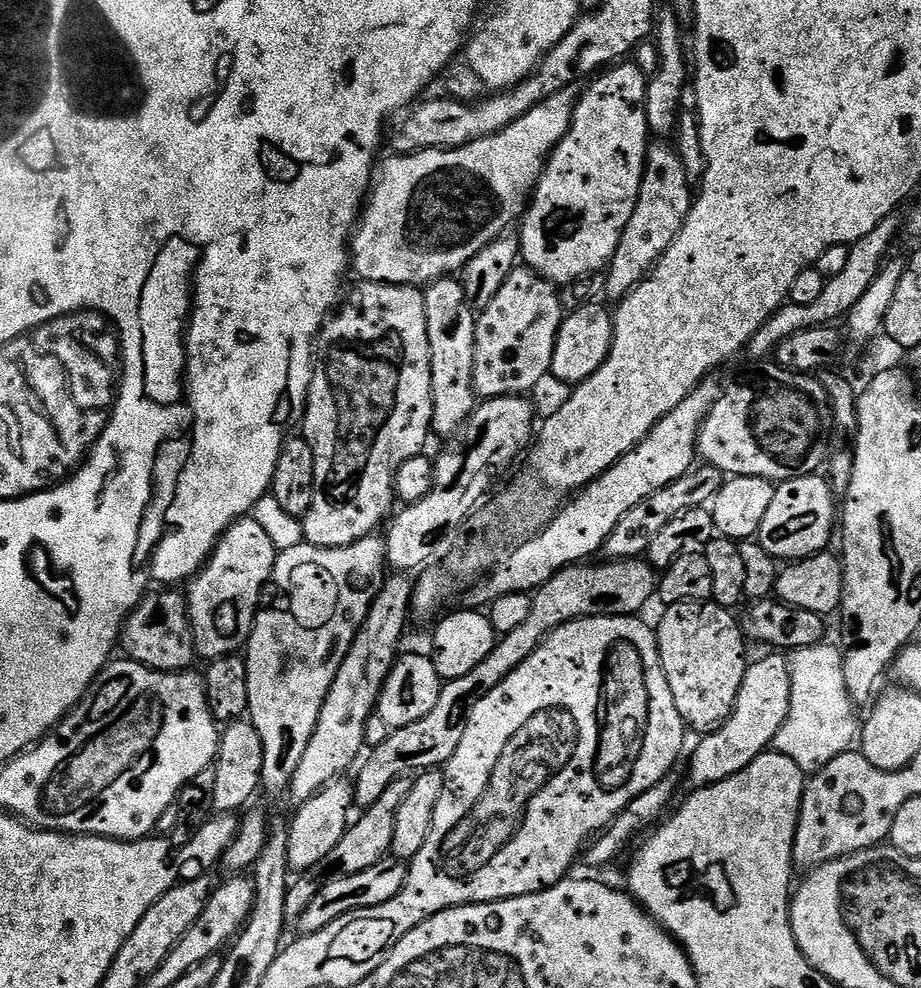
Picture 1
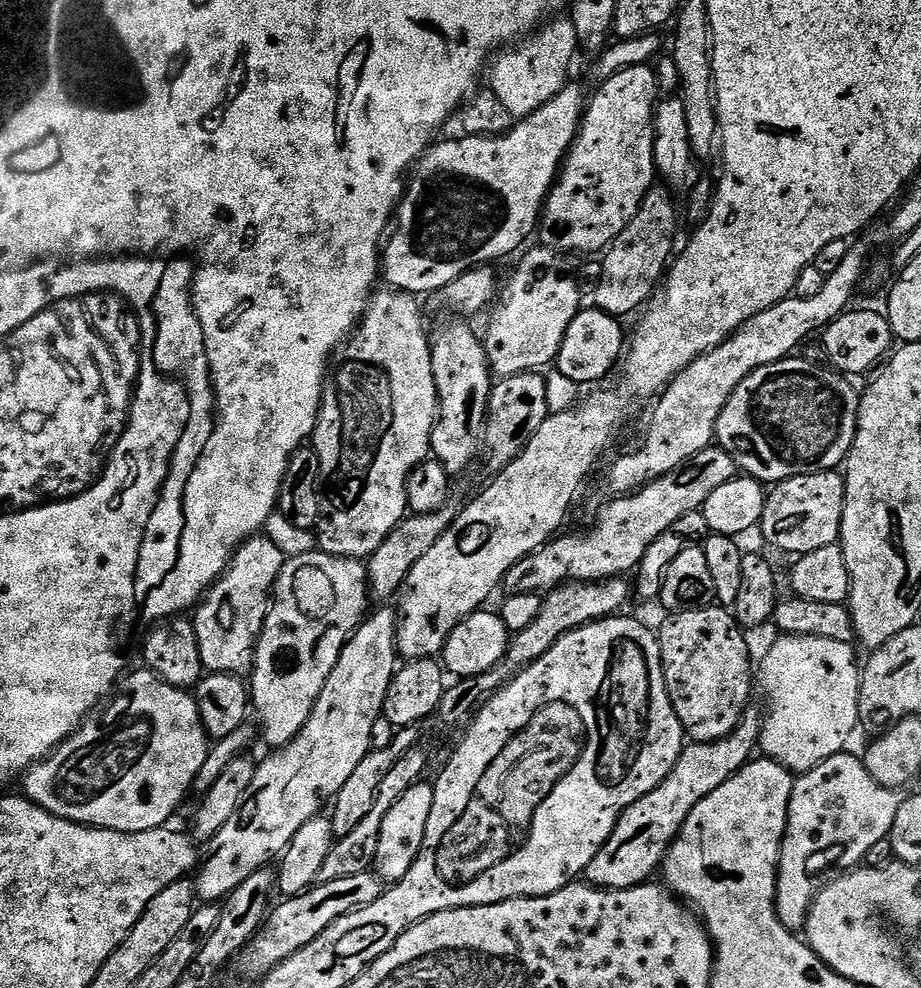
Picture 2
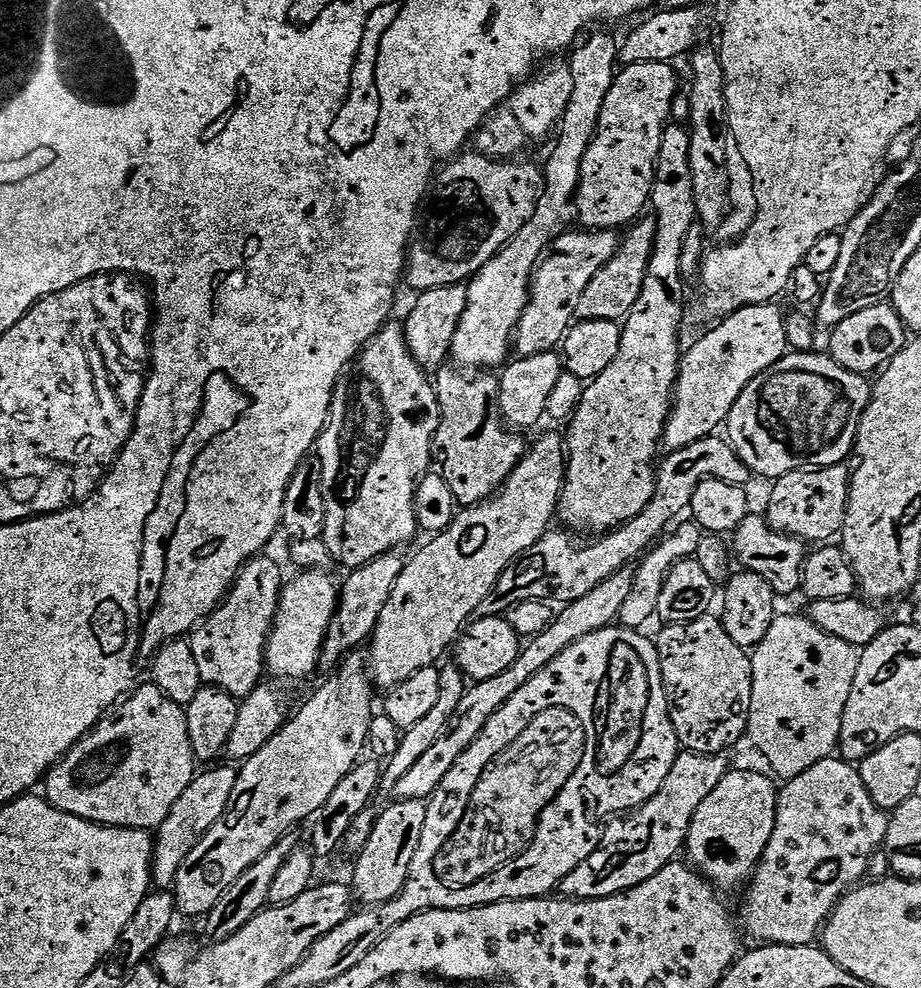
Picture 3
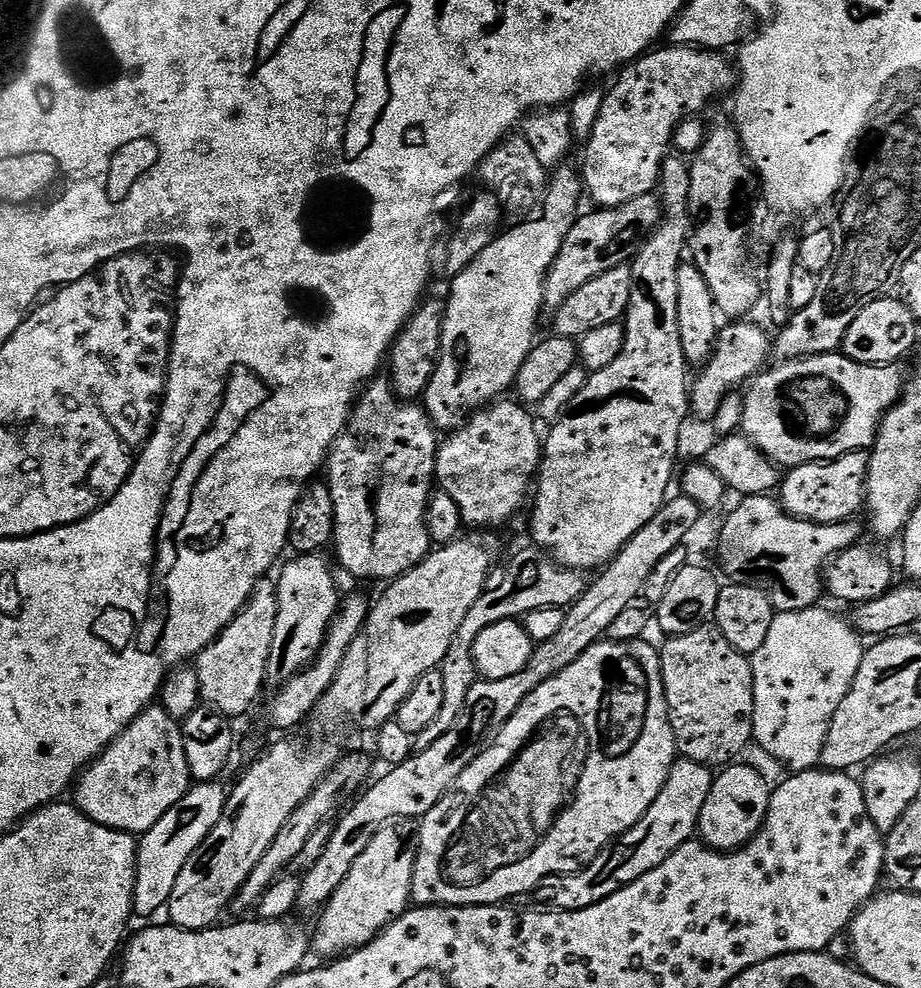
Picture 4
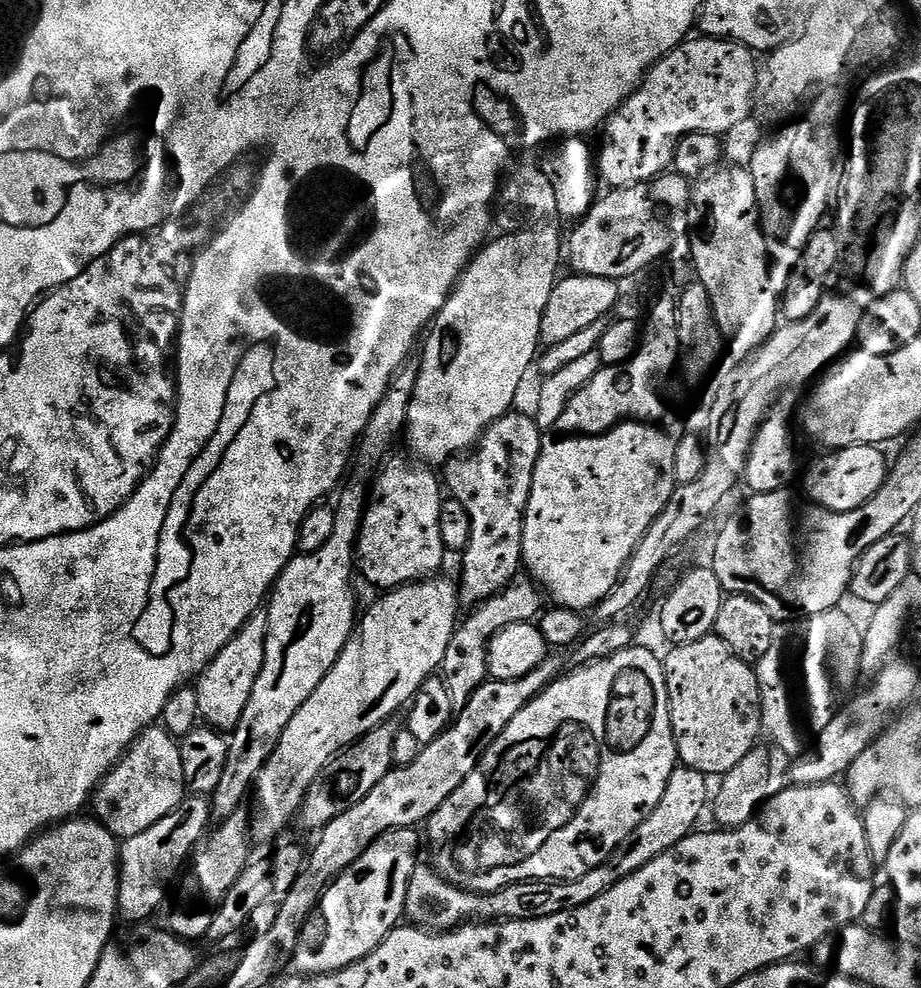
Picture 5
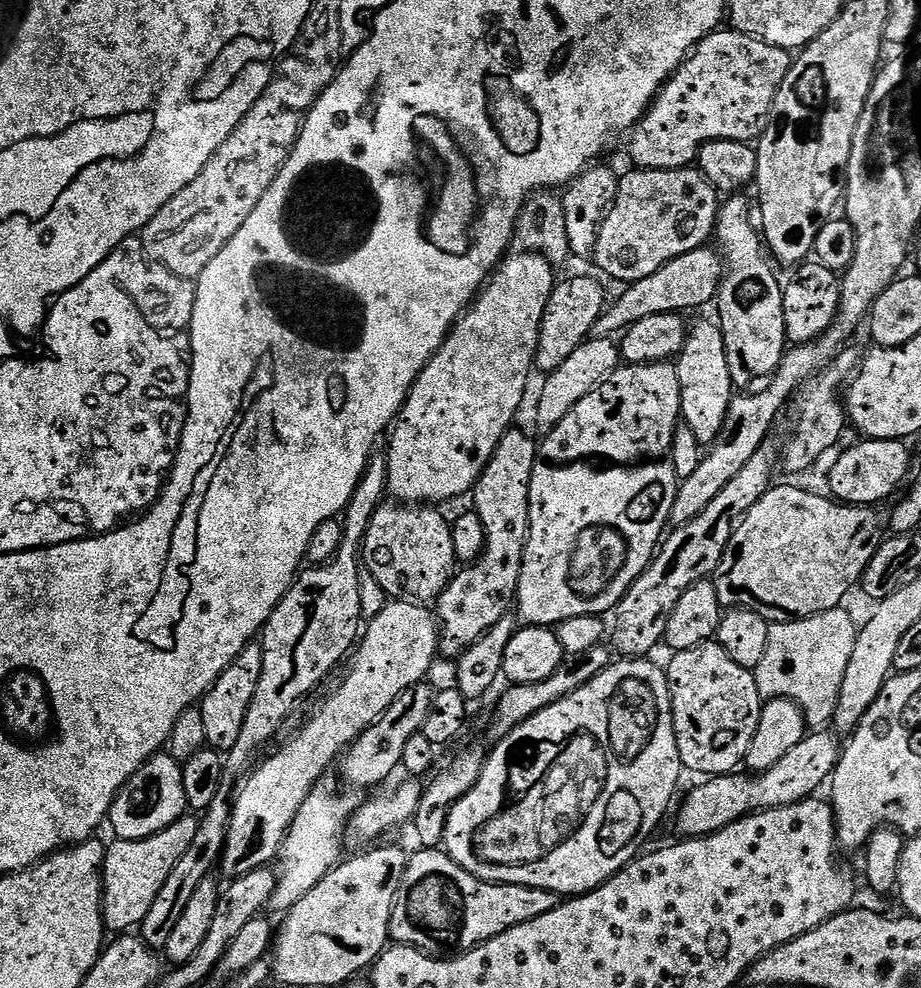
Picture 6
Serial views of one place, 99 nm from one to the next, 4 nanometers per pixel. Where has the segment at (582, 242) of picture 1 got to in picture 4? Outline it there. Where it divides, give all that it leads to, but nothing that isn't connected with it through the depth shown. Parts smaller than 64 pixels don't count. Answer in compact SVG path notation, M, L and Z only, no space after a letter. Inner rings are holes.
M657 47L623 69L616 85L604 93L602 111L586 141L582 179L593 205L617 208L634 198L655 193L660 183L664 157L673 147L676 127L702 110L715 96L731 89L734 68L716 50Z

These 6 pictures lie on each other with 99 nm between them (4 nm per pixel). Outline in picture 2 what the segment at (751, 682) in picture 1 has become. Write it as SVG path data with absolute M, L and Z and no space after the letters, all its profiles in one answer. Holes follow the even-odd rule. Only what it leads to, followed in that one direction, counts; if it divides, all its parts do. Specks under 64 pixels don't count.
M752 706L726 738L709 744L692 742L685 746L674 770L670 770L666 779L621 814L610 838L602 850L594 854L594 862L590 862L586 873L587 883L593 888L622 890L651 881L655 877L652 875L655 872L657 875L661 867L664 853L679 836L690 810L694 810L694 806L702 802L706 794L718 790L718 786L722 786L722 782L729 780L739 768L744 767L757 751L761 723L761 709Z

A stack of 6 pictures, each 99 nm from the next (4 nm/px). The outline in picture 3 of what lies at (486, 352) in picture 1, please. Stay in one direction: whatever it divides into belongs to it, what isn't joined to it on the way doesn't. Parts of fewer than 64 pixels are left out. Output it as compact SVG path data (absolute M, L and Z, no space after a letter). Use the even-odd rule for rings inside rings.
M612 230L565 231L556 237L554 251L541 259L532 278L528 294L528 309L516 328L514 348L520 356L533 356L557 351L563 345L568 329L577 319L578 298L586 286L614 258L620 249L621 237Z

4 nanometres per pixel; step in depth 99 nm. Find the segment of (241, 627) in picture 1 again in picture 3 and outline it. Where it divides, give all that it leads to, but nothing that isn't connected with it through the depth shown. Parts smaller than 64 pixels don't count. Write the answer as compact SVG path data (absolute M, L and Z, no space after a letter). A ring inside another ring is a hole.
M268 554L257 556L241 568L220 607L215 608L211 616L191 633L190 643L194 662L198 662L201 685L221 688L237 698L248 697L254 689L261 687L260 679L266 676L268 635L276 621L280 593L285 583L285 577L280 577L279 566Z

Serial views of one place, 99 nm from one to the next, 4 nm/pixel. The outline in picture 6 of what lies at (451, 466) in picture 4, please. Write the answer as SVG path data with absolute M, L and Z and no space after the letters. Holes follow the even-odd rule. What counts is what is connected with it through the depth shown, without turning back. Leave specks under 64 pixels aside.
M510 430L498 442L498 446L492 455L492 461L486 466L486 470L480 475L470 500L473 500L474 511L478 518L482 518L482 526L486 526L486 546L484 552L473 564L461 567L453 575L452 580L446 586L446 590L440 599L435 601L434 615L438 621L438 631L440 634L439 655L459 658L498 618L509 615L513 611L518 582L522 574L522 562L524 561L524 551L528 541L528 531L530 530L530 478L536 465L536 454L538 451L537 441L531 440L524 432Z

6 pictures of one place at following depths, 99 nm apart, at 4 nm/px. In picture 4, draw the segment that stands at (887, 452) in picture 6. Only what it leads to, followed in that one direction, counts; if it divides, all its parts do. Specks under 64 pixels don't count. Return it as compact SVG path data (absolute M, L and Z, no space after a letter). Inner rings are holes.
M861 450L833 460L821 460L819 464L793 468L781 479L778 503L794 518L815 524L840 524L843 520L853 519L866 500L868 458L869 453Z

